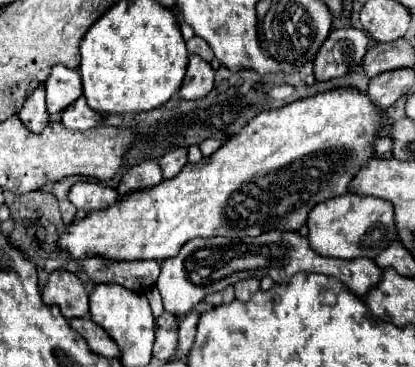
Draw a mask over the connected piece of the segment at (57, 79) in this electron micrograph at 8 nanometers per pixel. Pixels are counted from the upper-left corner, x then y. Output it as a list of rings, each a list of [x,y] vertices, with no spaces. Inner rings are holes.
[[[53,68],[49,76],[47,90],[47,108],[51,114],[63,112],[69,104],[73,104],[81,94],[81,74],[71,68]]]

